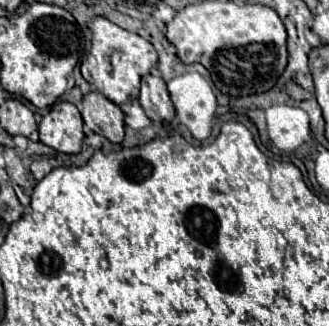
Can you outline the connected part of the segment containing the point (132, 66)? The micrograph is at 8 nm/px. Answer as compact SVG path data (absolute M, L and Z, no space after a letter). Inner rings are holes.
M96 16L92 20L90 30L92 30L92 48L90 54L82 60L82 76L98 92L102 92L114 104L122 106L138 96L140 78L146 76L156 66L158 54L146 38L124 30L102 16Z

